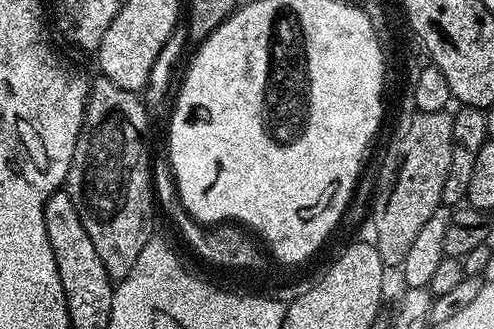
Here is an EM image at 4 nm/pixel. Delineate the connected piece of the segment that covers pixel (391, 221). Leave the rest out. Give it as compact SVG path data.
M448 110L412 112L408 123L393 136L384 167L379 167L378 185L370 203L370 225L376 233L374 245L385 267L399 267L404 263L422 224L442 204L442 188L446 188L453 144L454 124Z

